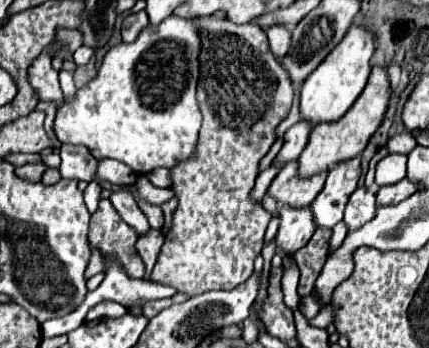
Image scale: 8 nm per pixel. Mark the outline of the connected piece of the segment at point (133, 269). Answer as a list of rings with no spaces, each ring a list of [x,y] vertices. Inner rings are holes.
[[[101,200],[99,210],[91,216],[87,238],[89,246],[103,254],[107,266],[115,260],[121,264],[129,278],[143,278],[145,266],[135,248],[137,234],[121,220],[109,200]]]

